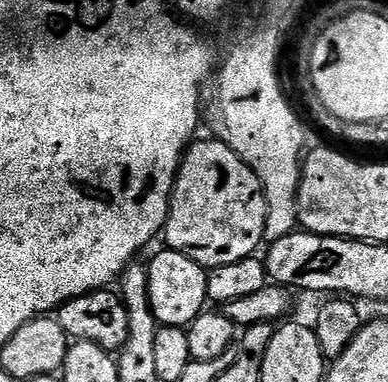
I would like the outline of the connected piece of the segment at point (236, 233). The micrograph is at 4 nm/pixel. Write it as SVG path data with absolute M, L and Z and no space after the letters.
M197 139L188 146L179 166L175 189L171 195L170 215L164 225L163 239L166 246L188 255L206 269L228 266L252 256L264 242L267 200L259 178L227 144L218 139Z

